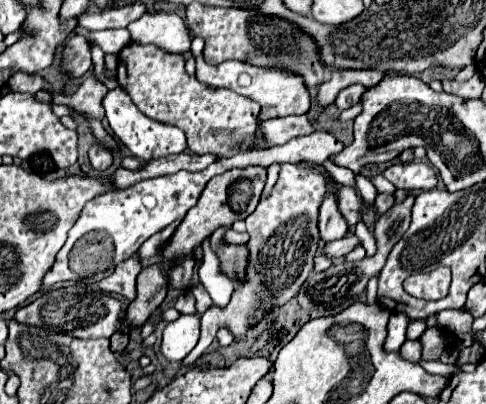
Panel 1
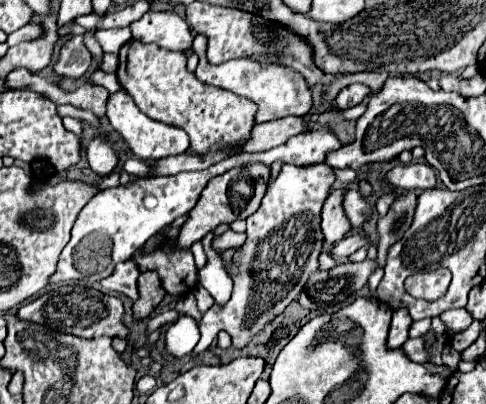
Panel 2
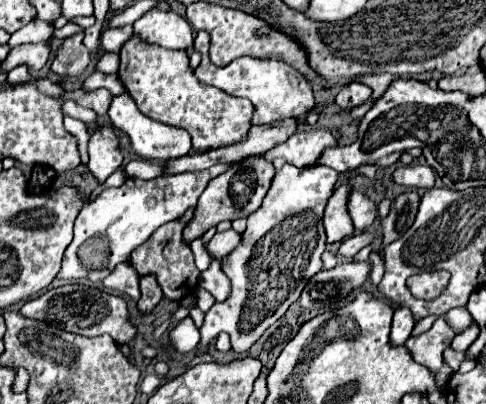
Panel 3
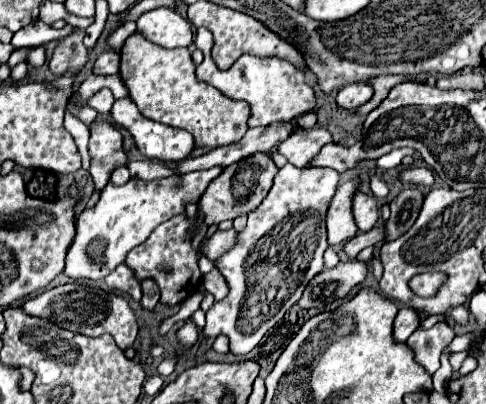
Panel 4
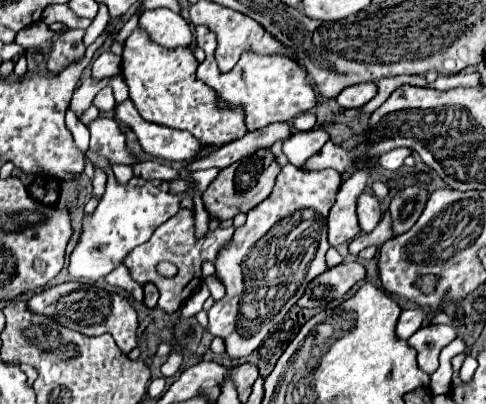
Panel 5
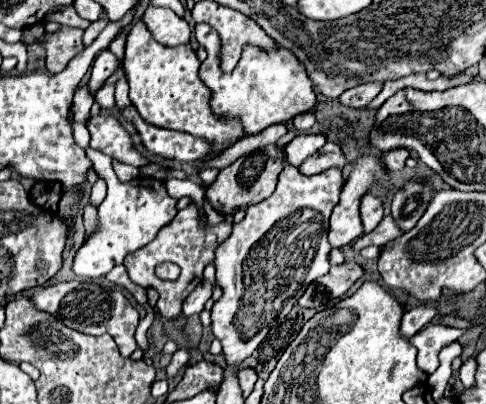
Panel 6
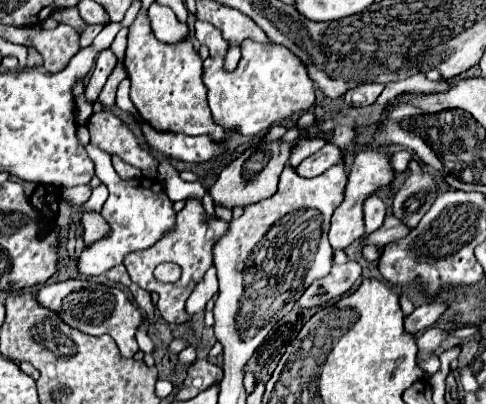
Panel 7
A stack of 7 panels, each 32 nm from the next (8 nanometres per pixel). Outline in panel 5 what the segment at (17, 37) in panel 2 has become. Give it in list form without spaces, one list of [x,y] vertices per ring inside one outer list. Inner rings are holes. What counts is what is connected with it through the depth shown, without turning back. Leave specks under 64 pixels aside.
[[[38,22],[34,26],[28,26],[24,28],[22,32],[18,32],[18,38],[16,38],[16,44],[24,46],[24,48],[30,48],[30,46],[38,46],[38,44],[46,44],[56,32],[48,30],[44,22]]]

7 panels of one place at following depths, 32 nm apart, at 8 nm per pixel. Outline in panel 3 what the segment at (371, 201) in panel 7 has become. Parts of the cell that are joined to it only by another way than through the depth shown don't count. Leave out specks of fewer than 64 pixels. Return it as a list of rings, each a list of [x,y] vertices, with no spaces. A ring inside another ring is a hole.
[[[352,192],[350,194],[350,202],[348,202],[348,210],[352,216],[352,222],[356,226],[356,232],[364,232],[368,226],[372,226],[372,222],[378,216],[378,206],[372,198],[368,198],[362,192]]]

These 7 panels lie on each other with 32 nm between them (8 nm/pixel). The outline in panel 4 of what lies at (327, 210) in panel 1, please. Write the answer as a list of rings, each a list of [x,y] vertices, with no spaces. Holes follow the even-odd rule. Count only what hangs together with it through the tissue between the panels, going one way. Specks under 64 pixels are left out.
[[[356,174],[352,180],[338,186],[336,196],[328,208],[326,216],[327,241],[330,246],[348,242],[358,234],[354,216],[352,216],[352,196],[358,192],[364,176]]]

